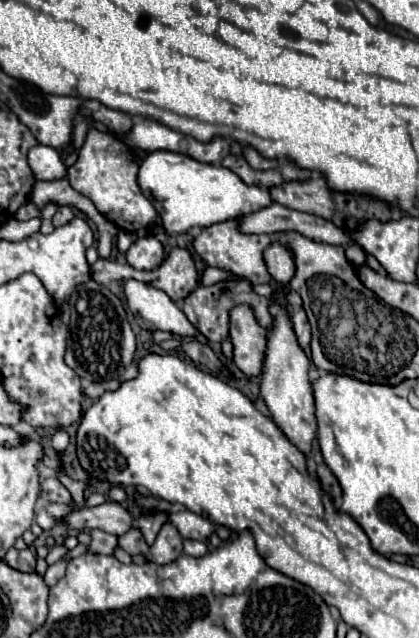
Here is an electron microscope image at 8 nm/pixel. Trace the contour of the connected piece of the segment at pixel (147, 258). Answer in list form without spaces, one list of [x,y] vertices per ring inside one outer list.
[[[146,236],[136,240],[128,252],[126,262],[136,270],[154,270],[164,258],[164,248],[154,236]]]

